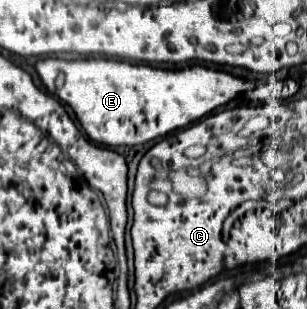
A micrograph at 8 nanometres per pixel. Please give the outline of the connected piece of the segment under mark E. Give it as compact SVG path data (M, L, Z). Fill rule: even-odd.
M44 58L36 62L36 72L50 94L72 106L88 138L102 146L136 146L162 138L204 118L214 108L228 104L244 90L252 88L252 82L204 66L162 70L146 64L104 58L82 58L70 62Z

